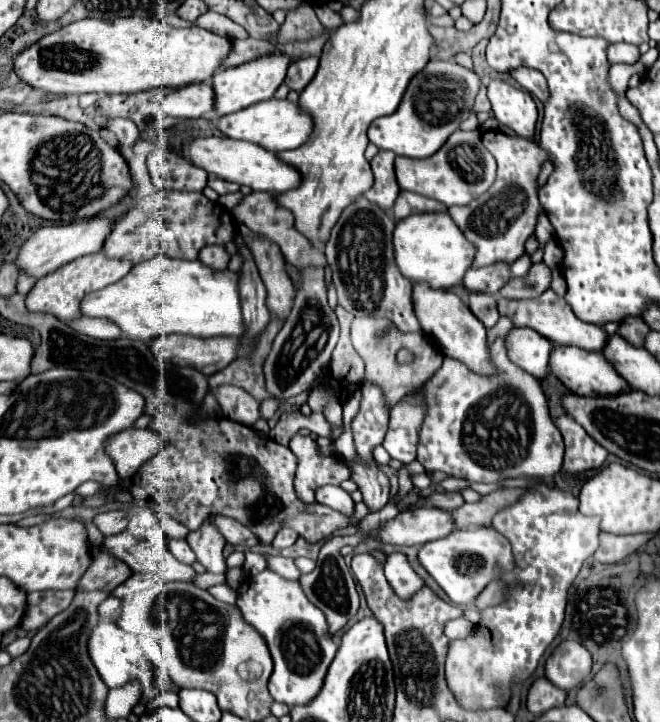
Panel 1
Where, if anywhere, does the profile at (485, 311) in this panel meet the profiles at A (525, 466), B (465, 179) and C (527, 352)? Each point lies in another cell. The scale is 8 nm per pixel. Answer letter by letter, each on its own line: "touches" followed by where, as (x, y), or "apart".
A: touches (495, 323)
B: apart
C: apart

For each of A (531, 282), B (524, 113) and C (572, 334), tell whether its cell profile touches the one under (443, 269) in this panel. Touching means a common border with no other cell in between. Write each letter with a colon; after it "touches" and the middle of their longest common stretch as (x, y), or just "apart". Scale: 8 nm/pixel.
A: apart
B: apart
C: apart

